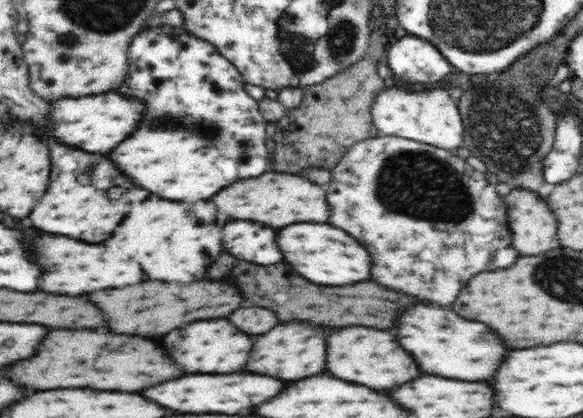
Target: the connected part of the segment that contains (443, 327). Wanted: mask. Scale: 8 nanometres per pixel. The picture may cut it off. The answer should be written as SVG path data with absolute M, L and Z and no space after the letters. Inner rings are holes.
M436 307L412 309L412 313L404 315L398 335L402 345L416 357L422 371L444 379L488 381L492 375L496 375L500 359L504 359L504 355L508 355L512 349L504 343L504 339L496 339L496 335L488 331L488 325L466 321L454 311Z

